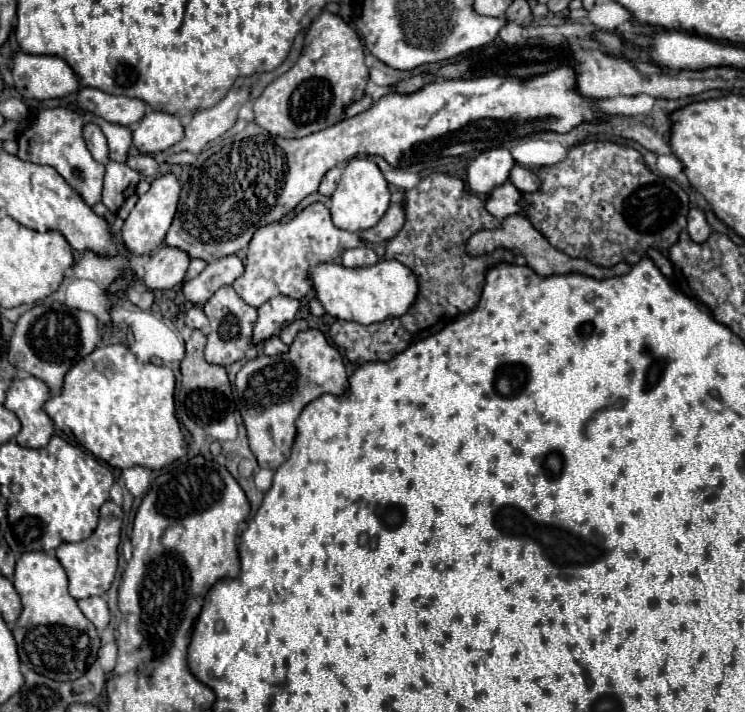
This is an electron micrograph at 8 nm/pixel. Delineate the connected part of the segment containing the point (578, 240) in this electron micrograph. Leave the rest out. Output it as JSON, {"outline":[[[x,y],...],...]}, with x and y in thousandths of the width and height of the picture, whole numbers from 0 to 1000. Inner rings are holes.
{"outline":[[[820,198],[774,201],[764,209],[761,223],[726,235],[721,249],[726,254],[726,265],[718,271],[702,271],[697,279],[702,302],[715,310],[715,319],[723,322],[745,350],[764,355],[766,361],[783,361],[807,375],[823,375],[834,367],[852,372],[874,347],[895,353],[922,316],[922,271],[909,263],[903,251],[871,240],[860,215],[850,206],[836,206]]]}

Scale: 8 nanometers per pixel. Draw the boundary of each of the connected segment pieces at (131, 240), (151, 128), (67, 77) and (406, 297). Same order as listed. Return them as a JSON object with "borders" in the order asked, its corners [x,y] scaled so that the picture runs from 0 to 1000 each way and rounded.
{"borders":[[[[224,243],[224,246],[211,249],[203,257],[203,265],[187,277],[184,288],[176,294],[176,299],[168,308],[168,316],[162,322],[162,338],[176,361],[200,361],[205,353],[211,353],[219,344],[221,330],[224,330],[230,310],[235,305],[235,296],[238,296],[240,268],[243,268],[243,263],[240,263],[235,246]]],[[[197,156],[195,164],[179,181],[179,204],[187,215],[205,218],[227,209],[246,192],[246,176],[240,164],[213,156]]],[[[26,72],[15,86],[17,119],[36,139],[74,139],[95,133],[106,125],[101,103],[79,80],[39,77]]],[[[514,364],[506,372],[477,375],[477,378],[466,378],[455,369],[426,369],[415,375],[412,386],[436,440],[485,456],[498,456],[519,445],[541,442],[552,431],[560,414],[560,395],[552,378],[546,378],[536,367]]]]}

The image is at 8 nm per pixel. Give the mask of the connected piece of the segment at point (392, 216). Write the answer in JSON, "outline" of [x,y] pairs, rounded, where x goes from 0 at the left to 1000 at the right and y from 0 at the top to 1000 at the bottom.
{"outline":[[[533,282],[522,291],[522,296],[517,299],[517,305],[498,322],[485,327],[485,338],[490,344],[503,344],[503,341],[514,341],[522,338],[541,316],[544,302],[541,302],[541,282]]]}

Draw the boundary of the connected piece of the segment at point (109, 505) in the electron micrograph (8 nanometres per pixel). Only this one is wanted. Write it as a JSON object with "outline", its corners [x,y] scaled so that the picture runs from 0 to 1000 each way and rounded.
{"outline":[[[141,704],[133,715],[133,737],[119,757],[106,763],[82,763],[74,771],[74,779],[93,810],[93,836],[98,841],[106,844],[125,836],[138,836],[149,824],[149,816],[157,802],[157,765],[162,751],[162,729],[165,729],[162,712],[154,709],[152,704]]]}

